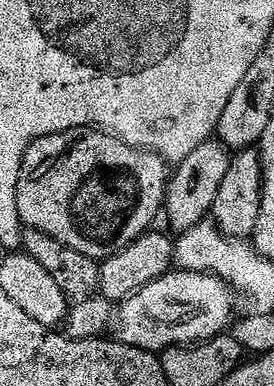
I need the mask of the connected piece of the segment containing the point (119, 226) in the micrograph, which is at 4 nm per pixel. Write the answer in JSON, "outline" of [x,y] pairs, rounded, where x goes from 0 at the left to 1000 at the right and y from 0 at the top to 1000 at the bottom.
{"outline":[[[285,329],[277,339],[201,345],[197,350],[175,350],[124,365],[84,407],[84,427],[69,448],[69,479],[62,482],[69,562],[80,580],[102,596],[172,604],[172,614],[201,614],[201,624],[215,624],[230,635],[274,645],[274,655],[303,655],[336,671],[380,676],[401,671],[420,655],[464,645],[464,635],[489,630],[507,611],[529,606],[533,598],[547,596],[569,580],[558,575],[580,567],[602,534],[602,492],[617,484],[620,451],[620,425],[591,412],[588,404],[562,402],[555,391],[515,391],[500,381],[464,376],[445,360],[427,360],[412,350],[401,350],[394,339],[361,339],[336,329]]]}

